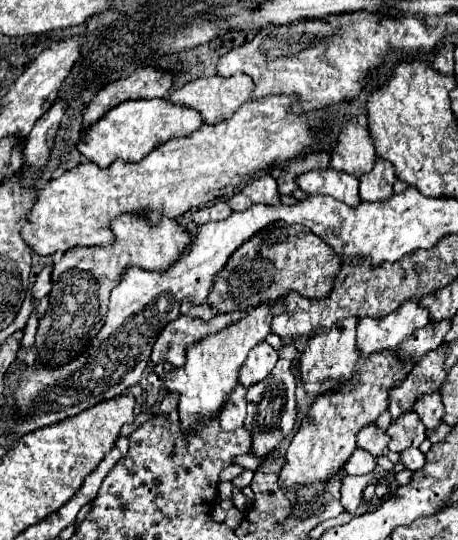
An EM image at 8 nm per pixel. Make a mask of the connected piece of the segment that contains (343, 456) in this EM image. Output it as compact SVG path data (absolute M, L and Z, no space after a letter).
M377 352L369 358L361 358L359 362L359 380L361 386L357 390L353 390L351 386L343 386L337 392L319 396L307 416L303 418L299 432L293 436L287 454L285 454L285 464L281 468L281 476L279 476L279 484L283 488L283 492L289 496L291 504L297 504L297 488L307 488L309 484L315 482L329 482L329 478L333 478L335 474L339 474L343 470L343 466L347 464L347 460L351 458L351 454L357 448L355 436L361 428L365 428L365 424L371 424L379 418L379 414L383 414L387 410L387 398L389 398L389 390L393 388L393 376L399 370L411 370L413 364L403 364L395 352Z

